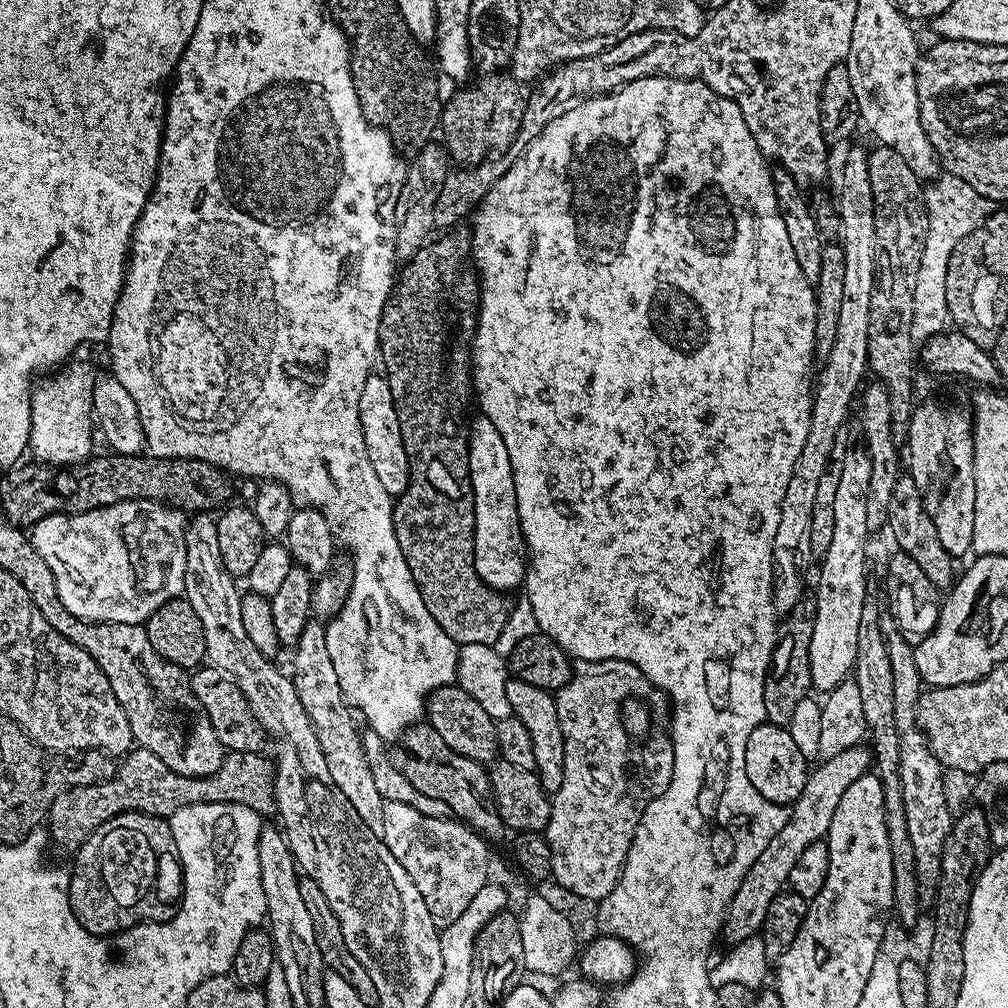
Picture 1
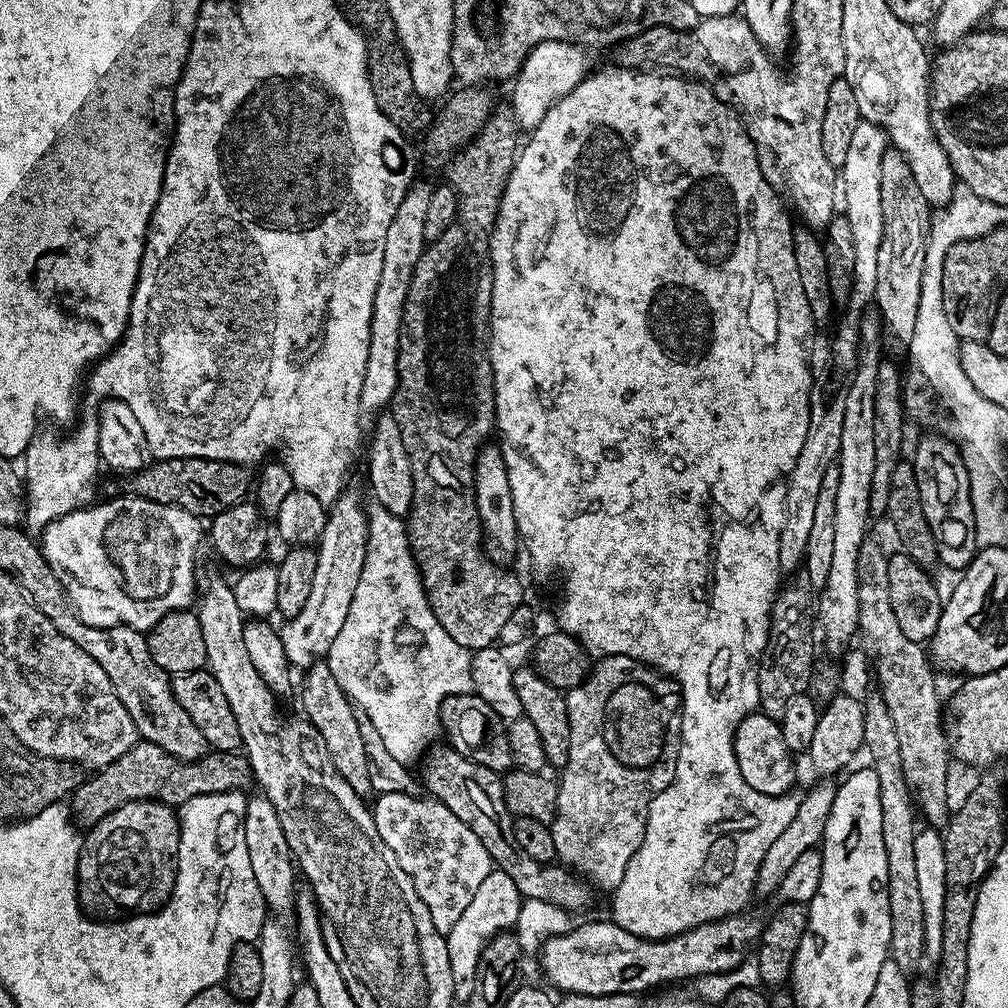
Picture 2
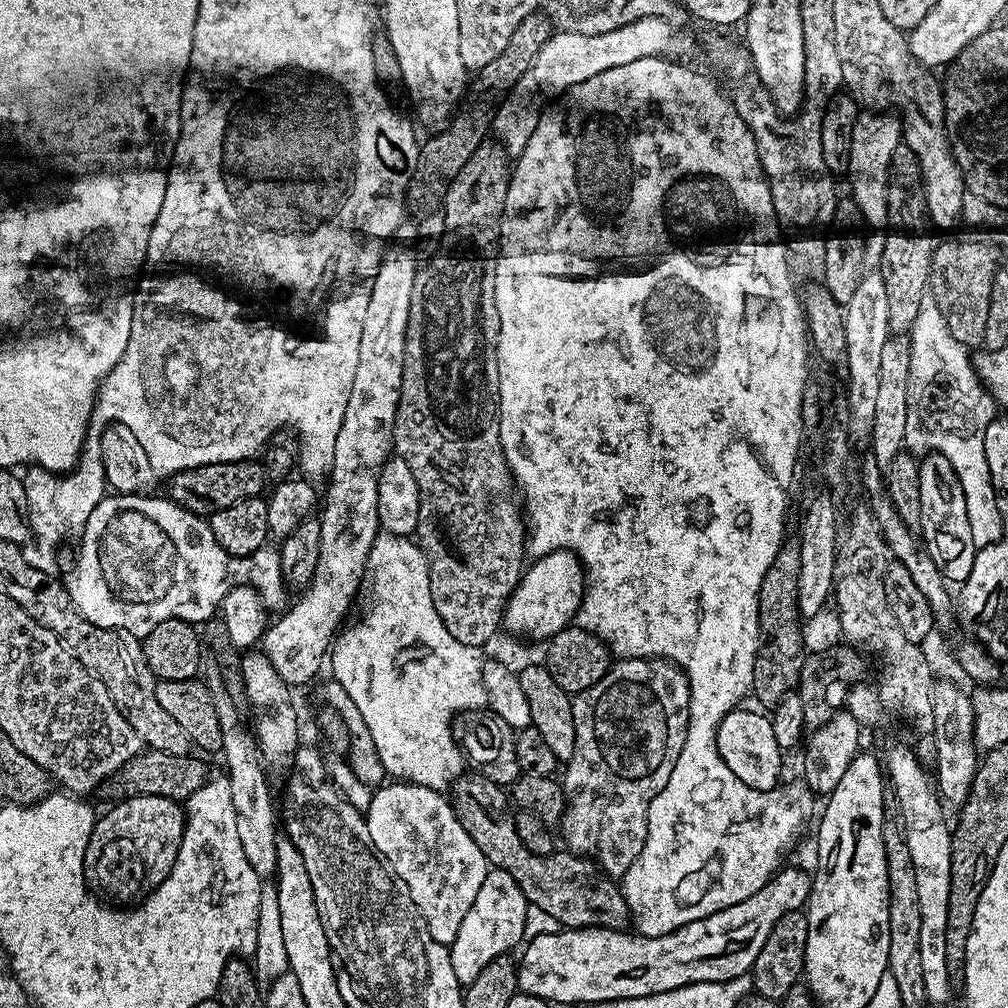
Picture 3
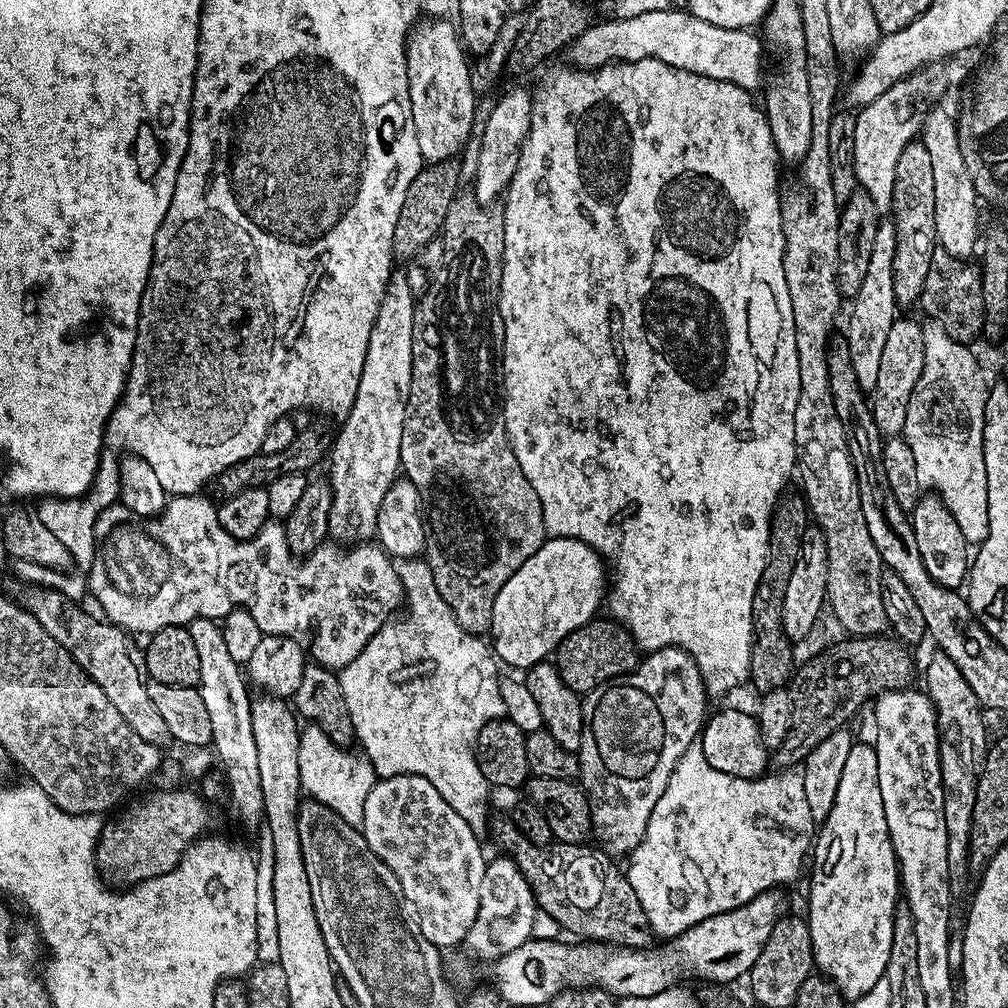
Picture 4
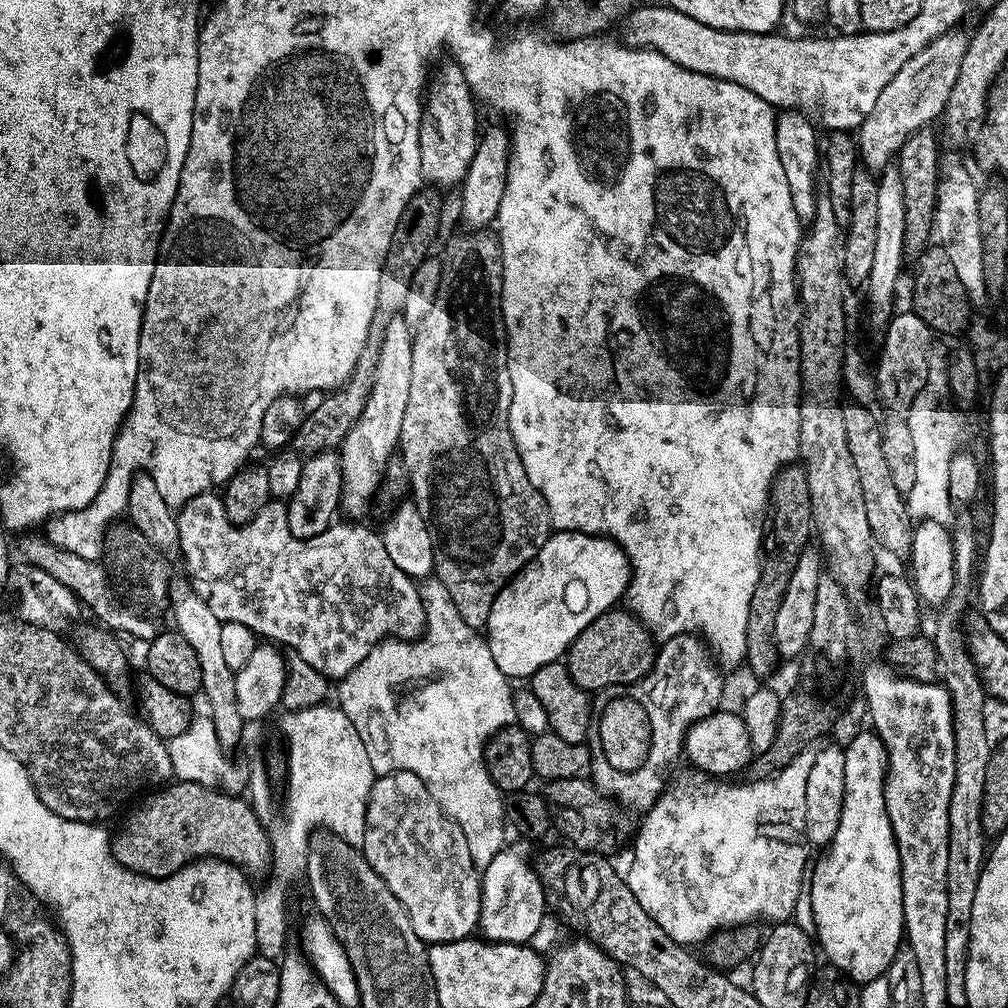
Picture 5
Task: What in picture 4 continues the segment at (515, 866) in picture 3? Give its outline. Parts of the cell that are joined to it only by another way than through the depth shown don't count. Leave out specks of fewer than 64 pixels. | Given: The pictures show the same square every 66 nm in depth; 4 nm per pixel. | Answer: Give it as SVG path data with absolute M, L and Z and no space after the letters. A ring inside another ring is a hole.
M493 819L490 824L492 836L496 839L499 851L509 857L522 872L530 890L536 899L539 911L550 914L558 922L565 933L573 932L573 937L583 938L598 944L615 944L617 948L646 948L653 943L654 933L642 906L638 902L638 894L634 894L634 886L630 886L627 875L622 871L615 859L599 847L583 844L561 844L553 842L538 847L530 843L513 826L511 819Z

